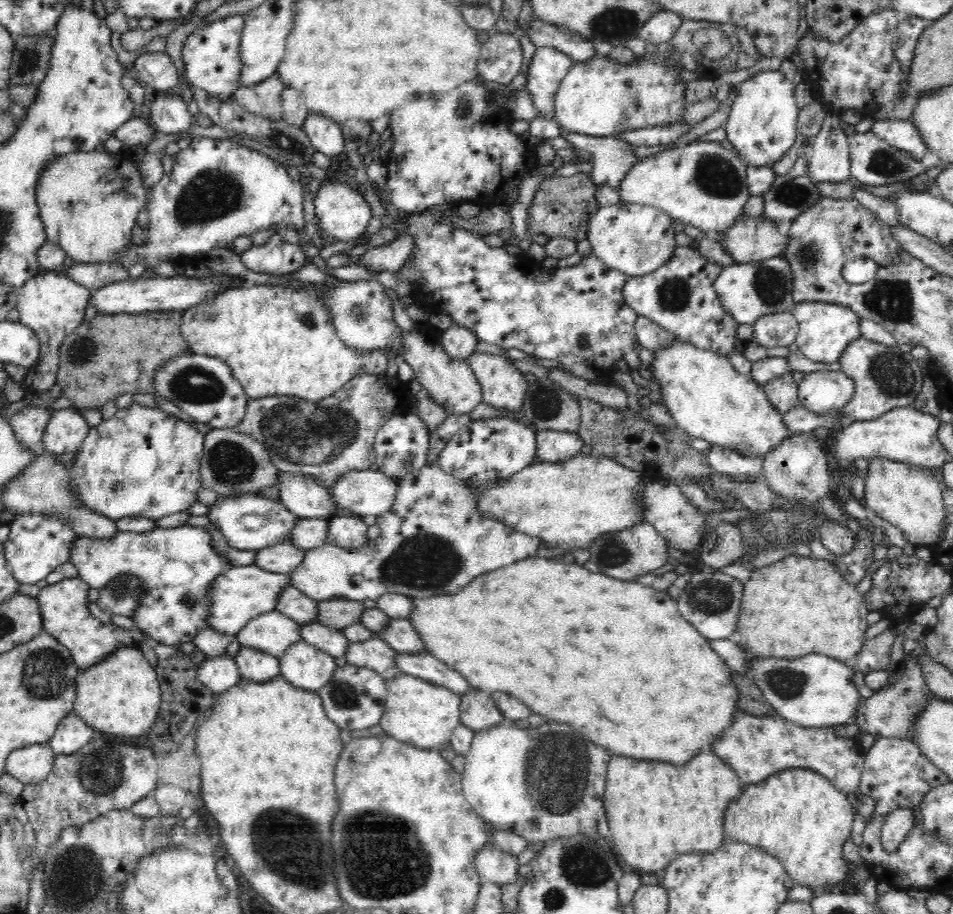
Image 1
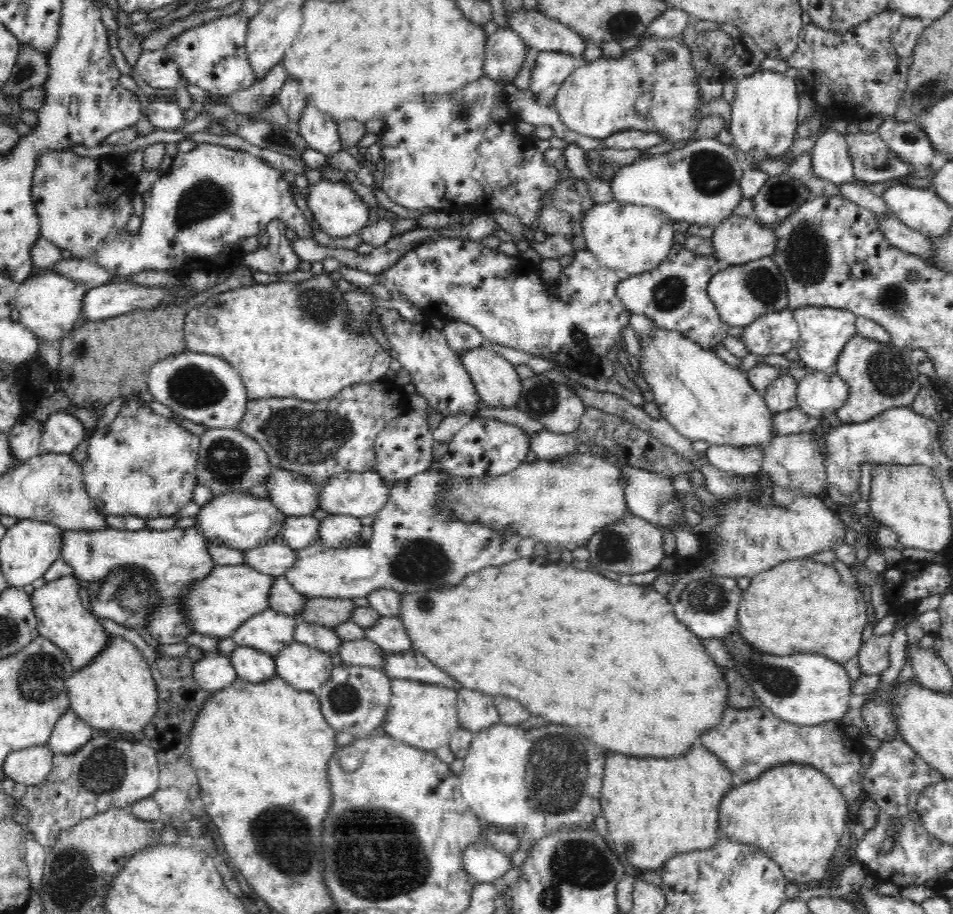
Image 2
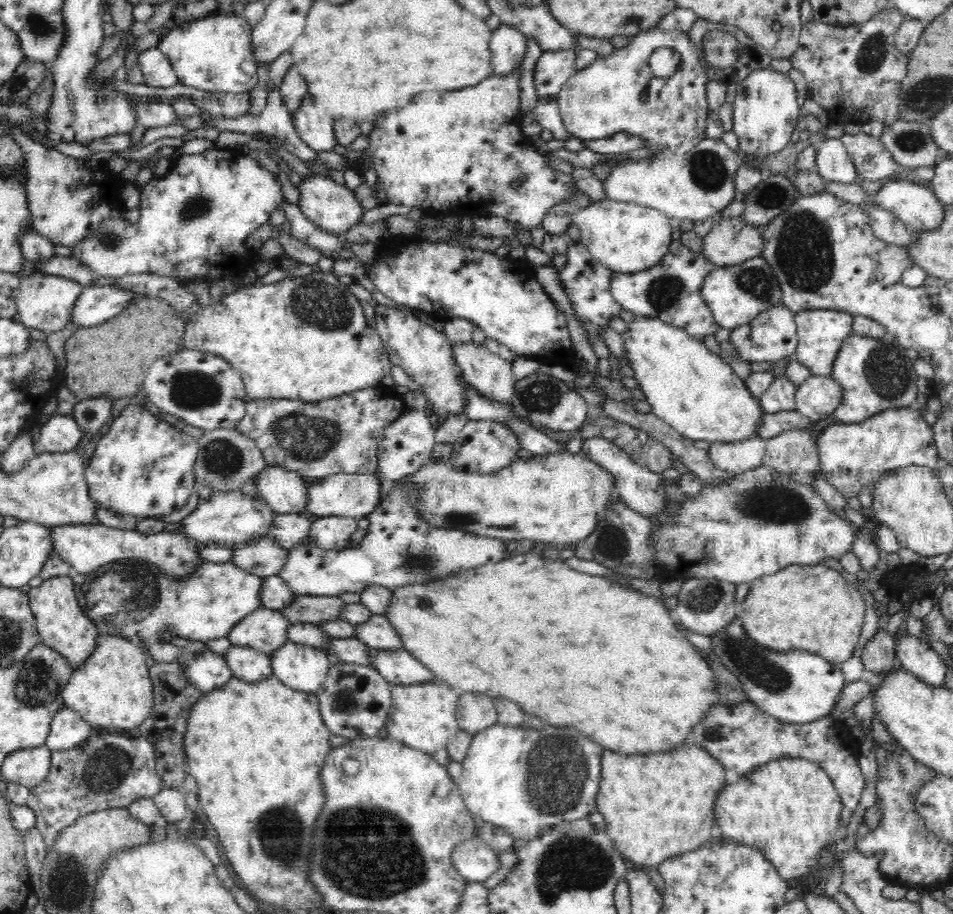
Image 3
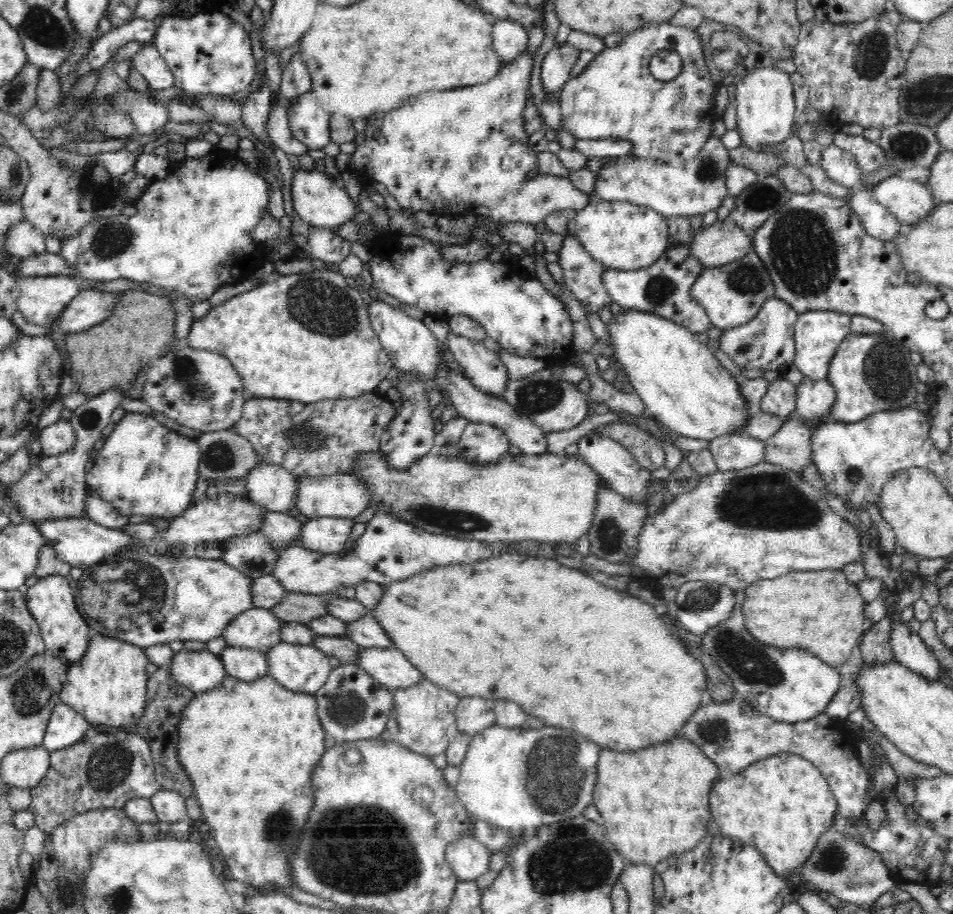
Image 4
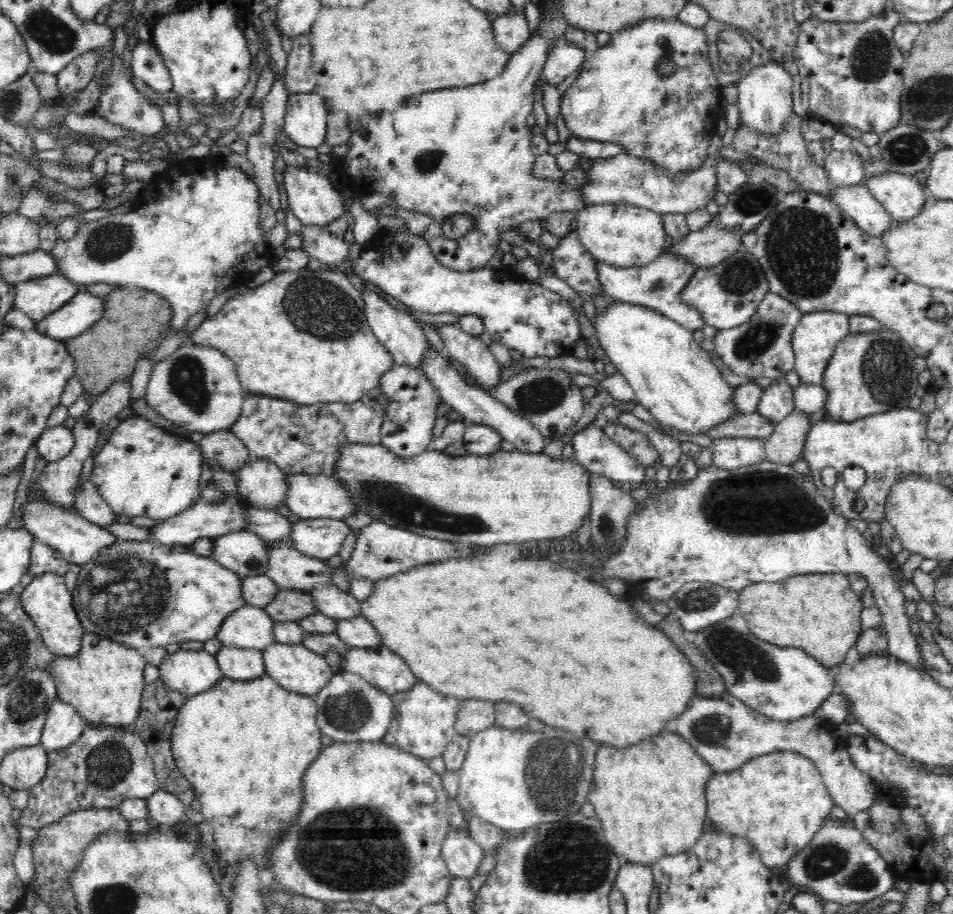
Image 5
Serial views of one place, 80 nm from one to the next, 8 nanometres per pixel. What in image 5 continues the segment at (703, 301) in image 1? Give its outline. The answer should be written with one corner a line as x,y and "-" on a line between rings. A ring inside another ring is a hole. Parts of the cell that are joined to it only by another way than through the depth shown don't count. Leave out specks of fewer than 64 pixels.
664,255
650,264
639,267
617,267
597,261
597,272
606,295
615,300
648,307
681,324
691,331
702,330
706,325
700,313
680,300
682,290
688,286
698,267
690,265
686,259
678,255

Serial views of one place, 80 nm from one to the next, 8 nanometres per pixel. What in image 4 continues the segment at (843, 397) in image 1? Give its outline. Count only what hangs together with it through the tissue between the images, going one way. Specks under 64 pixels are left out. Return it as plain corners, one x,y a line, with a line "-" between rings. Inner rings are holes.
806,379
797,385
795,413
803,420
816,423
835,403
834,387
824,380

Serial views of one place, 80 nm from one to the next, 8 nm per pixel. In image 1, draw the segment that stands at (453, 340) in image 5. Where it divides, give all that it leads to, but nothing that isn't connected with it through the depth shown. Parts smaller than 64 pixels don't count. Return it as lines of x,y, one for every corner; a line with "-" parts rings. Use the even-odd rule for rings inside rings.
474,352
465,359
478,379
483,402
502,411
518,412
522,408
529,383
507,356

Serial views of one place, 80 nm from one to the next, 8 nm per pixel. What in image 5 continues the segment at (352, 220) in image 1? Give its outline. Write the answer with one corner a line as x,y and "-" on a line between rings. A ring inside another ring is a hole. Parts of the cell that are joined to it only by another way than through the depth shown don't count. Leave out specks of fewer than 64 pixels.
289,167
283,172
283,183
288,196
288,206
292,214
304,226
326,226
336,218
346,214
344,199
340,194
342,185
332,184
329,177
323,176
317,169
311,167

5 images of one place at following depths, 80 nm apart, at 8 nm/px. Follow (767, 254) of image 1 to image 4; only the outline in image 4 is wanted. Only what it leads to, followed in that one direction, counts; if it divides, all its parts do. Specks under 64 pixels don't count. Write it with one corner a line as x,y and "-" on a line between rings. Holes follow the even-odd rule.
727,218
700,229
696,238
686,246
692,251
694,259
709,269
744,258
754,250
752,240
754,232
742,230
732,223
732,219

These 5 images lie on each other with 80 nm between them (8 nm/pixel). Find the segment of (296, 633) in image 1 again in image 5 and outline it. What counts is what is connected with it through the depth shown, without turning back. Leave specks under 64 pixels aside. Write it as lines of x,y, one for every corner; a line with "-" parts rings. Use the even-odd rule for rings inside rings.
244,605
223,620
215,637
224,646
263,651
275,643
272,634
275,624
262,607

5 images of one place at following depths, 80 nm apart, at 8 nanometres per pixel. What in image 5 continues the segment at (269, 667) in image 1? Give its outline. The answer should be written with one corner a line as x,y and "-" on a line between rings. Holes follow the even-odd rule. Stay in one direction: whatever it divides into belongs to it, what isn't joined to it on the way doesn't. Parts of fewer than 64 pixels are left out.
222,645
215,659
224,677
247,681
265,674
263,654
258,649

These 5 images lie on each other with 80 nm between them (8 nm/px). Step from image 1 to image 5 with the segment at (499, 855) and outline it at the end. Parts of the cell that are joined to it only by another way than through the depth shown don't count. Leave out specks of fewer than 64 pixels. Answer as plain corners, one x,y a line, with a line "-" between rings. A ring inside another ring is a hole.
463,829
452,830
441,845
441,855
454,877
471,879
486,851

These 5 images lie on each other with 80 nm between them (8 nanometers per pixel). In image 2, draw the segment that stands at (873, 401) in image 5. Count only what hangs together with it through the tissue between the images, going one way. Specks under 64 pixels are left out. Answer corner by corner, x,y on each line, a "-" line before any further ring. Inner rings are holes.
857,334
849,338
832,370
848,383
849,395
831,420
841,424
866,422
885,410
911,406
921,388
916,367
909,354
896,348
892,342
885,344

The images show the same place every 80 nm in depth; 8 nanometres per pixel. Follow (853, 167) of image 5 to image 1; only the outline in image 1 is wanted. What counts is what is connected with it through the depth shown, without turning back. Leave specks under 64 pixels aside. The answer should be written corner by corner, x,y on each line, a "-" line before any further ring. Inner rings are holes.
828,113
820,132
811,138
807,165
807,176
816,183
851,180
849,144
838,115

